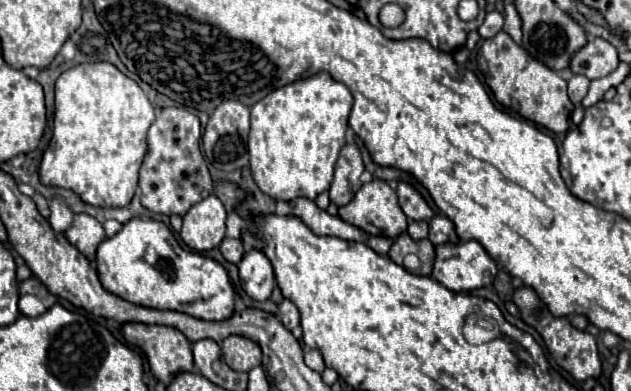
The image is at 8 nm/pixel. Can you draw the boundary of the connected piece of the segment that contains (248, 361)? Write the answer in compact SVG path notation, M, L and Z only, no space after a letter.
M230 335L222 341L222 357L234 371L250 371L252 367L260 365L262 351L252 339Z

